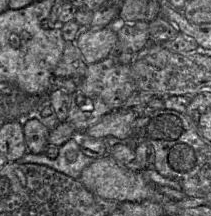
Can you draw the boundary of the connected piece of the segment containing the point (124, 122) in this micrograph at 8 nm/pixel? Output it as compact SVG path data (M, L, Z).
M119 109L105 115L96 124L80 134L97 139L113 136L122 142L126 142L138 118L139 116L132 111Z

